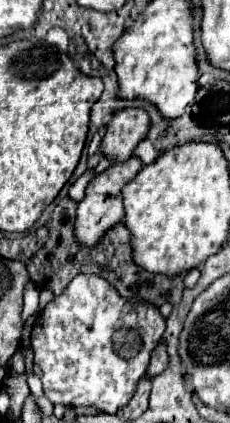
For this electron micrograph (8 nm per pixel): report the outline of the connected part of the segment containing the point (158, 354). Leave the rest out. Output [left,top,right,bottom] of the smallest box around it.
[148,342,168,376]

